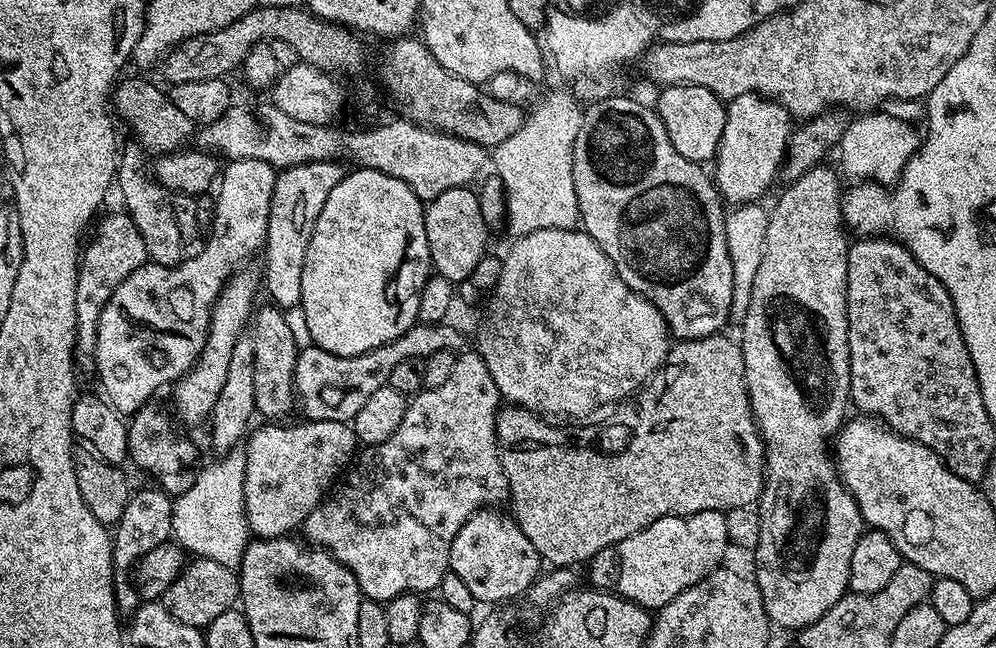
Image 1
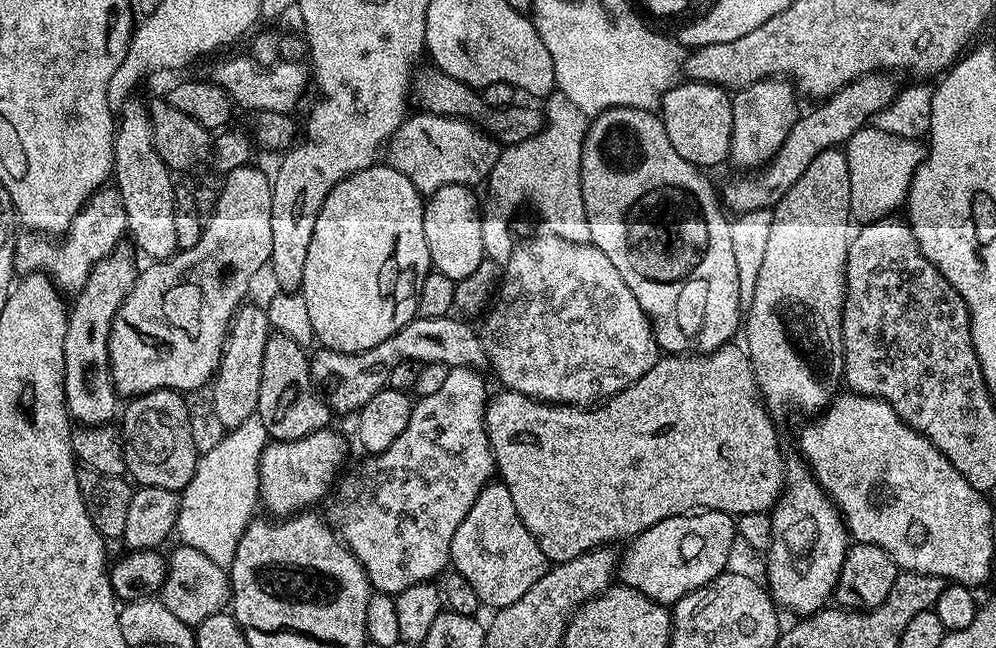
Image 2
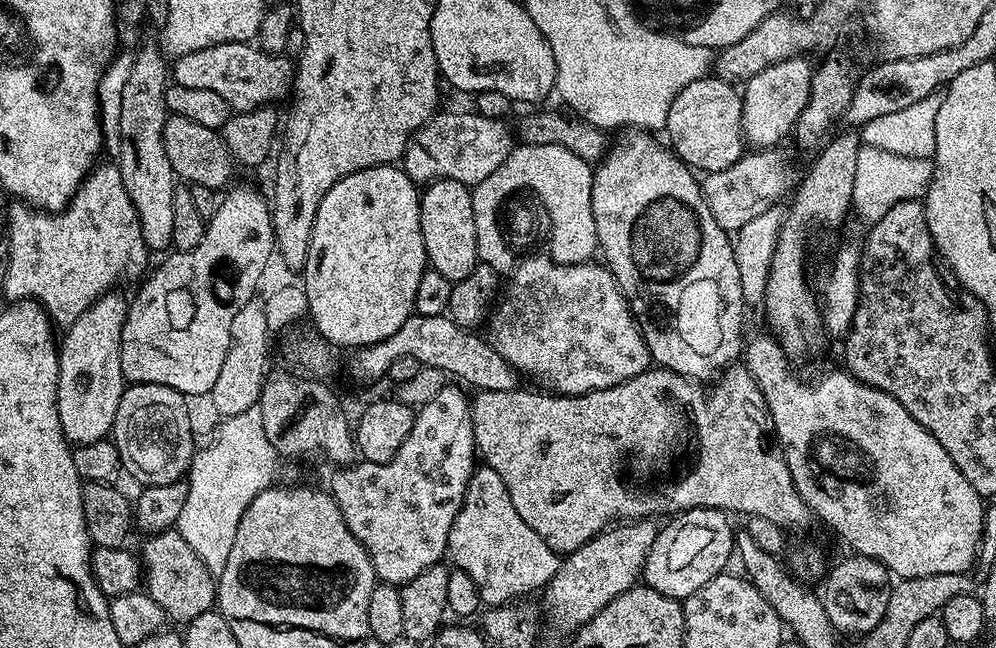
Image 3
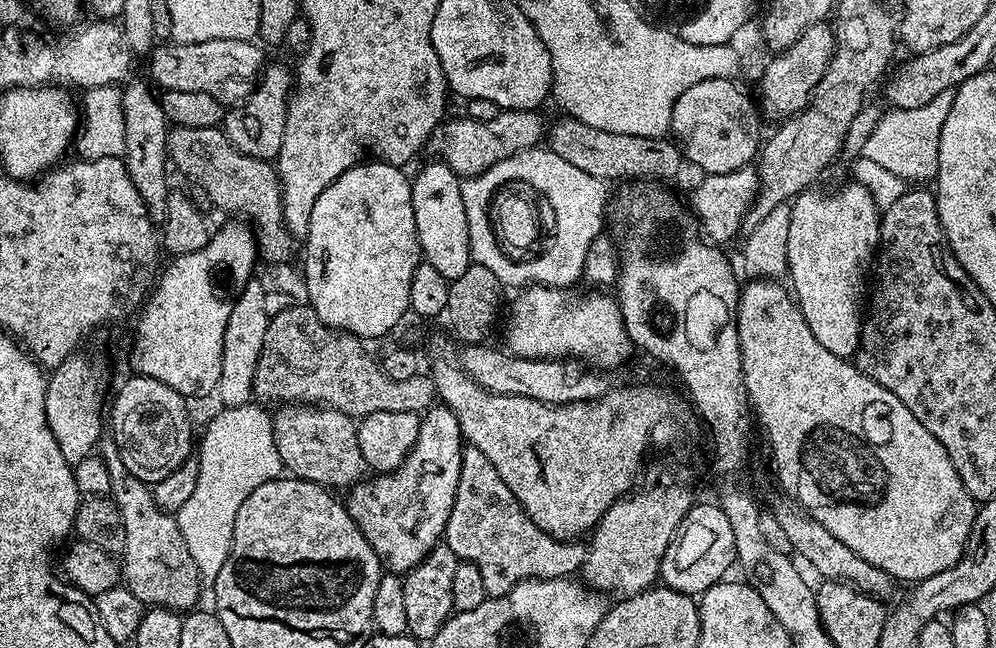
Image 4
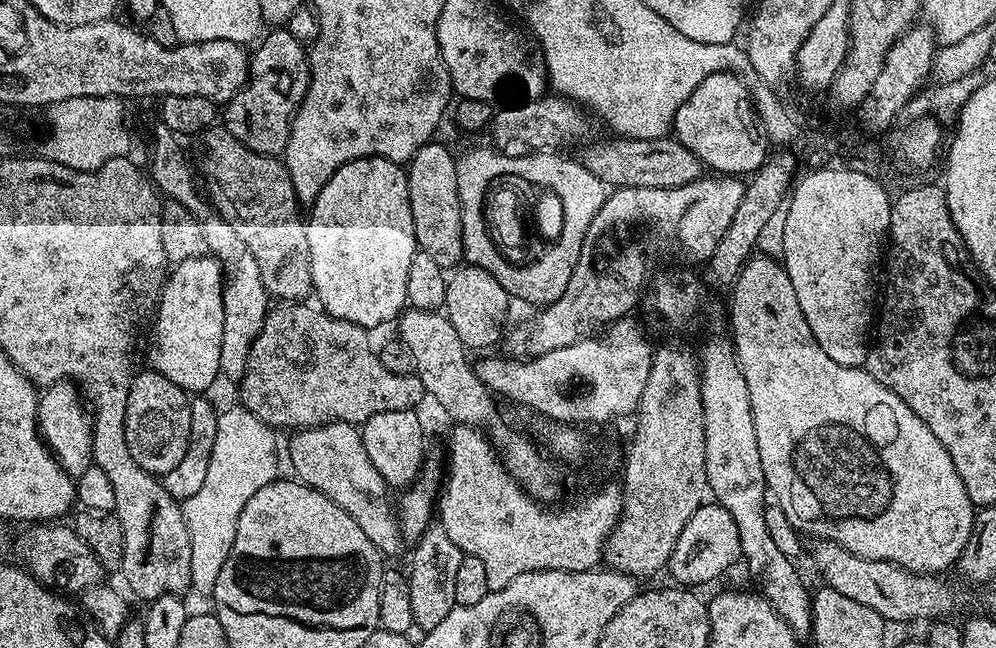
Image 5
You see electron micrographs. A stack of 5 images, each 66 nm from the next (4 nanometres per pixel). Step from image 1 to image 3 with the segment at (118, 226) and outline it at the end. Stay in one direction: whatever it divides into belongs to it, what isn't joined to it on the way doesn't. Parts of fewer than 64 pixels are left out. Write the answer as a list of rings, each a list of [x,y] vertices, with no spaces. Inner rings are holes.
[[[107,292],[87,308],[75,322],[67,325],[67,332],[59,341],[58,418],[64,437],[73,445],[89,445],[103,441],[112,431],[120,398],[126,387],[121,366],[121,332],[128,315],[128,300],[118,292]]]

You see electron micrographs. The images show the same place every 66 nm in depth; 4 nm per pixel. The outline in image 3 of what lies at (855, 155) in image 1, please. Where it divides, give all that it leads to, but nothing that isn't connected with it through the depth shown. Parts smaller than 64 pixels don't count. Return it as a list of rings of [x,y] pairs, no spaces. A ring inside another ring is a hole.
[[[864,144],[858,150],[858,162],[854,166],[852,206],[855,215],[860,215],[865,225],[871,226],[880,221],[893,206],[898,206],[898,202],[920,200],[932,181],[933,167],[931,159],[902,157],[890,150]]]

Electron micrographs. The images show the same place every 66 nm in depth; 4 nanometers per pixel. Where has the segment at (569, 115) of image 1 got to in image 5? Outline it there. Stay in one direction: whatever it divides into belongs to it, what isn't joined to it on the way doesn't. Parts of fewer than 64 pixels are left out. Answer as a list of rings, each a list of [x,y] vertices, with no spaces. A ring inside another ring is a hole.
[[[491,147],[488,148],[472,148],[464,157],[461,155],[456,161],[464,260],[468,264],[473,264],[494,274],[494,278],[502,282],[509,297],[516,299],[517,296],[518,299],[525,300],[528,304],[536,304],[535,306],[553,304],[562,294],[562,290],[566,290],[566,282],[570,282],[570,274],[582,250],[582,238],[590,222],[594,222],[594,214],[598,214],[598,210],[604,205],[606,185],[594,174],[590,174],[590,170],[586,170],[579,159],[567,160],[566,157],[560,156],[564,154],[553,154],[547,151],[538,152],[535,156],[506,156],[497,154]],[[504,172],[516,172],[520,176],[528,177],[528,180],[551,185],[556,192],[560,193],[560,201],[563,205],[562,232],[555,251],[549,251],[543,263],[538,263],[535,267],[523,272],[516,271],[516,268],[508,268],[500,257],[496,256],[496,252],[492,252],[492,247],[488,244],[487,236],[484,236],[483,224],[480,221],[480,197],[481,192],[484,192],[484,185],[493,176]]]

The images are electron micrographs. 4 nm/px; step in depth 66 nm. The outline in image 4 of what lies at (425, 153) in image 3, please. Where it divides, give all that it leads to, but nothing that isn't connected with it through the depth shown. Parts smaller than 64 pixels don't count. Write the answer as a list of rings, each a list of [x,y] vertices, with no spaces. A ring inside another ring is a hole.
[[[502,110],[490,122],[478,122],[461,118],[461,120],[445,119],[432,132],[432,136],[426,145],[427,151],[432,151],[437,161],[446,166],[450,166],[450,170],[454,170],[457,176],[467,178],[477,176],[486,171],[490,166],[494,166],[498,162],[502,162],[506,158],[510,158],[519,152],[525,152],[527,148],[537,147],[541,143],[542,137],[546,132],[546,120],[540,117],[539,111],[523,112],[522,110]]]

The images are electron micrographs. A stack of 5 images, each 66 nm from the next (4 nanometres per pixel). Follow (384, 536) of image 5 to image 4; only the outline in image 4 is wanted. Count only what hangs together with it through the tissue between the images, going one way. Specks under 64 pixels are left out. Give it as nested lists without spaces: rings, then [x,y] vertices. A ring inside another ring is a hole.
[[[288,402],[277,407],[271,419],[281,462],[295,479],[322,484],[329,490],[347,490],[365,479],[369,466],[358,446],[357,421],[353,417],[327,406]]]

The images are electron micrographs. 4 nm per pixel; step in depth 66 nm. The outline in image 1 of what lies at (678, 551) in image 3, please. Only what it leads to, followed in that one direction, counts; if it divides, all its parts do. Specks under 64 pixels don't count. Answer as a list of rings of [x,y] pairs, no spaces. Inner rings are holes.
[[[699,512],[693,516],[658,518],[646,530],[622,538],[614,546],[602,550],[587,565],[586,571],[596,590],[611,590],[649,610],[666,606],[682,590],[694,586],[725,563],[724,551],[729,551],[726,515],[722,512]]]

